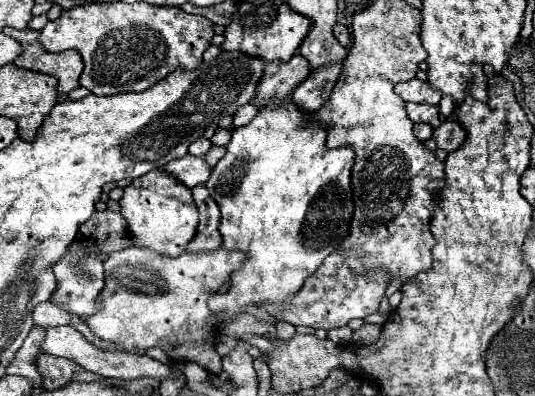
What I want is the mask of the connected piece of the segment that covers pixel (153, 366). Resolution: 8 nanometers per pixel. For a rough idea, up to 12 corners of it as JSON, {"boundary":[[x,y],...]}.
{"boundary":[[72,326],[46,328],[40,352],[104,378],[162,380],[172,368],[146,354],[108,352]]}

